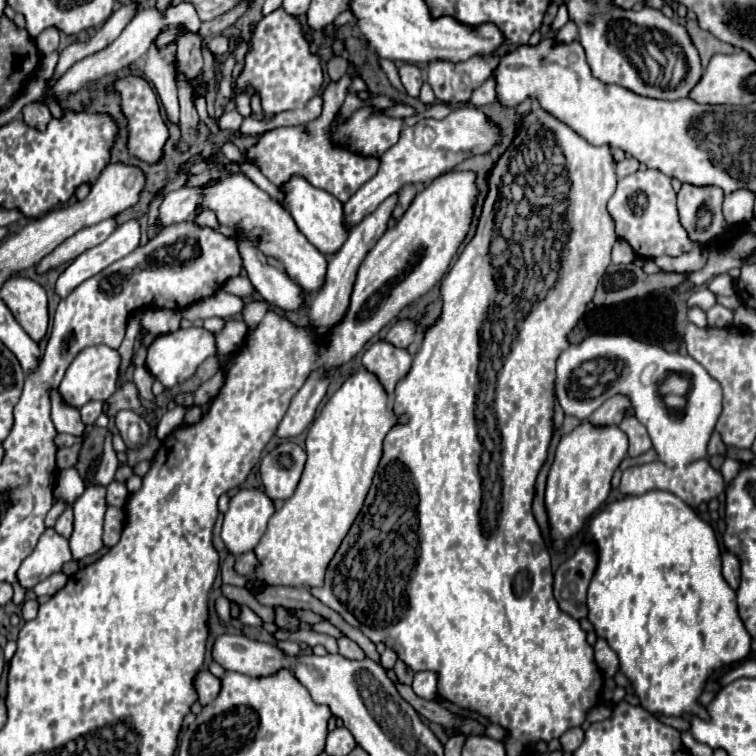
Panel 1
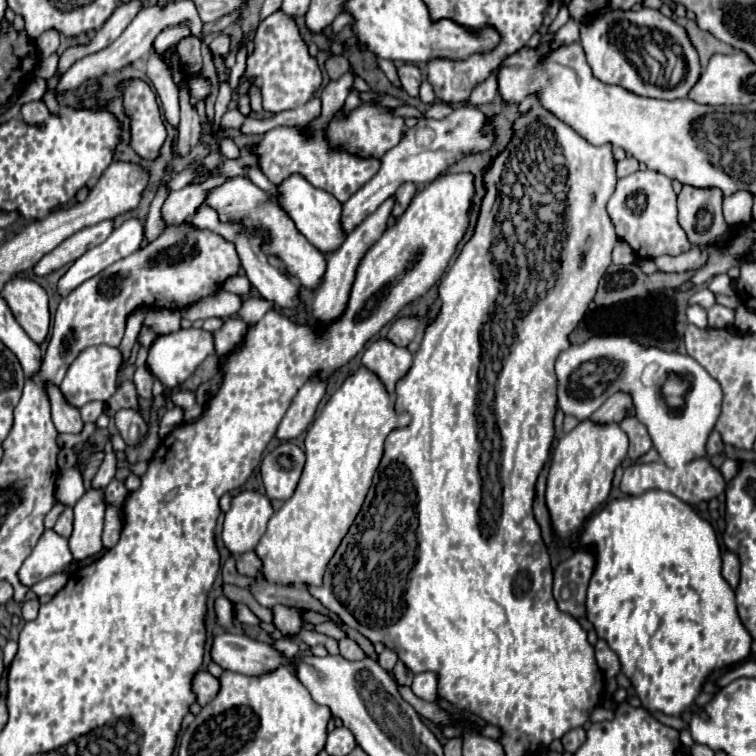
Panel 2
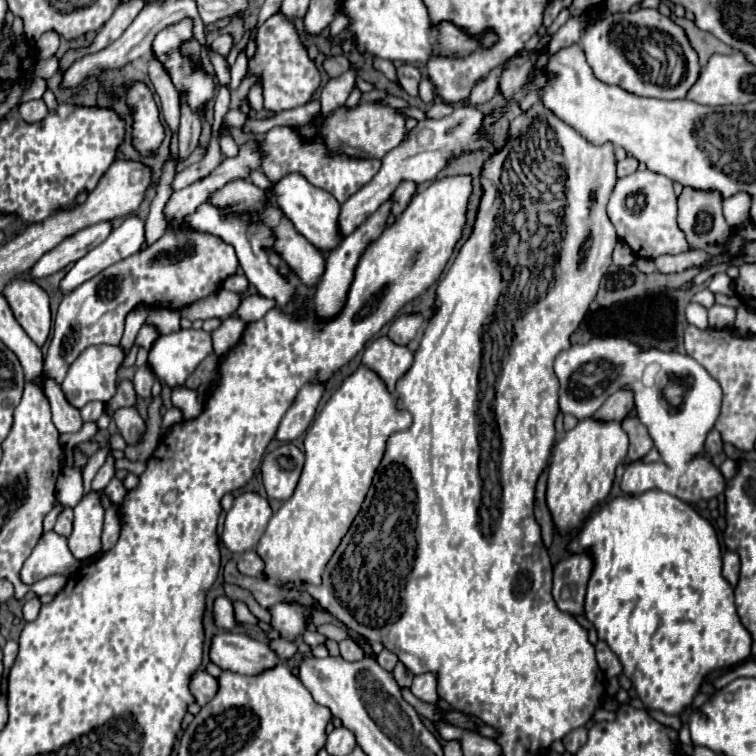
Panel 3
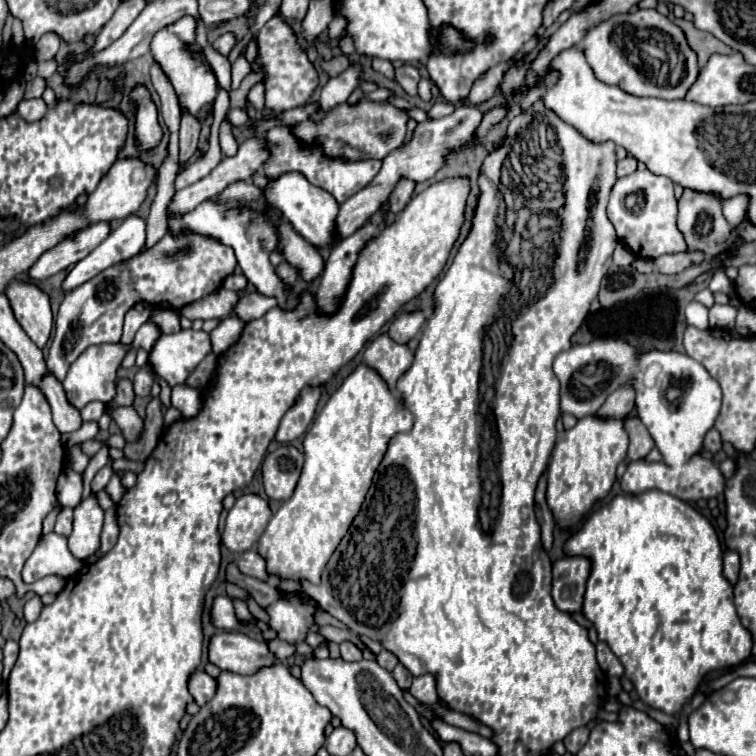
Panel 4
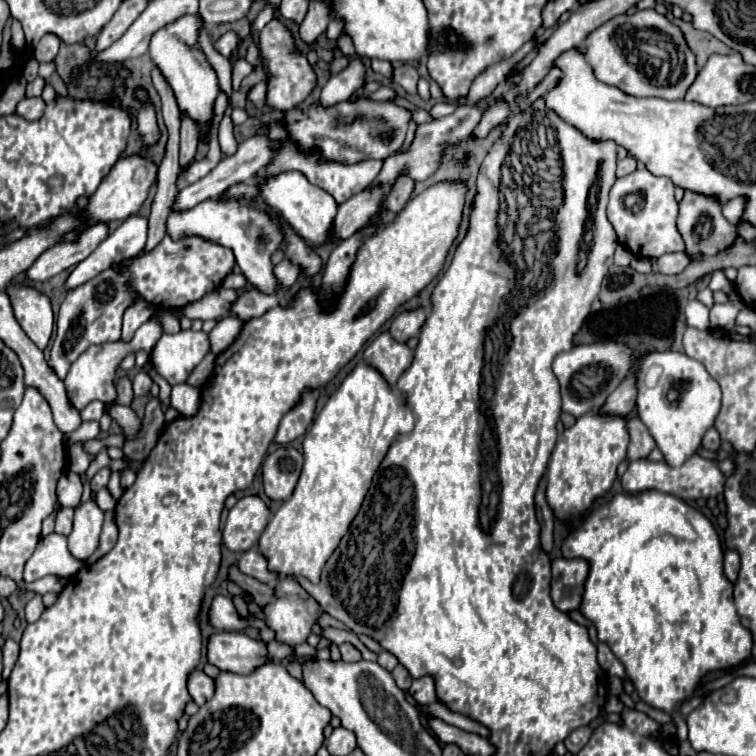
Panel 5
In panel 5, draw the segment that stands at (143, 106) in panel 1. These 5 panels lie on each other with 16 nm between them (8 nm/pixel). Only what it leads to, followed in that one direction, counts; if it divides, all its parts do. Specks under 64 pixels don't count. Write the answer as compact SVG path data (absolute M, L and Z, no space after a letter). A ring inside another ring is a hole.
M148 104L142 108L142 112L138 116L138 130L140 130L146 144L152 144L158 140L158 126L156 126L154 108Z

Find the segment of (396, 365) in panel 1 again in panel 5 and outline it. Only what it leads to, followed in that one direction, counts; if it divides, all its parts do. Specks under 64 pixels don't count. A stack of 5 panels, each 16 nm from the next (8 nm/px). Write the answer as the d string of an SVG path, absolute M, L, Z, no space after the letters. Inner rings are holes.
M382 332L366 346L364 360L370 366L374 366L394 388L396 380L400 378L404 368L408 368L408 364L412 364L412 350L406 344L396 342L390 336L390 332Z

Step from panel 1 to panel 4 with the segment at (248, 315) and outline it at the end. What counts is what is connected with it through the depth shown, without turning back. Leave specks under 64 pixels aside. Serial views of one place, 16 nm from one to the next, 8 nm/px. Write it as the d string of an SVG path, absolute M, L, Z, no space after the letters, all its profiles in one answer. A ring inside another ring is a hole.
M252 290L252 292L244 292L240 298L238 298L238 304L234 306L234 314L244 320L244 322L250 322L254 318L260 318L264 316L264 312L268 312L270 308L274 308L278 304L278 298L274 296L264 296L260 294L258 290Z

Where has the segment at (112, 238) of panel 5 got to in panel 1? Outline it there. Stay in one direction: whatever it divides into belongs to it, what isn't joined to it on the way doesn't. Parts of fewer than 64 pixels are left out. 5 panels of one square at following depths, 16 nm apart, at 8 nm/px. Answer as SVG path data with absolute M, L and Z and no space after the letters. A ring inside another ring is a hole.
M128 220L122 226L118 226L102 244L90 248L82 256L78 256L68 268L60 274L56 282L56 294L60 298L68 296L76 286L80 286L84 280L96 276L116 260L128 256L140 246L140 222Z

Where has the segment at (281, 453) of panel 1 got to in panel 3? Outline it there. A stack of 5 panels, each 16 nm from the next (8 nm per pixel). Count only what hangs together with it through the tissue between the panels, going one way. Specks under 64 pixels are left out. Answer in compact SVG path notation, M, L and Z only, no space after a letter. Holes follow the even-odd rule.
M282 444L274 452L268 452L264 456L264 462L262 462L262 482L264 482L268 498L272 498L272 500L288 500L292 496L296 484L298 484L302 464L304 464L304 454L294 444Z

